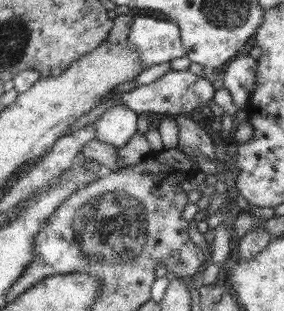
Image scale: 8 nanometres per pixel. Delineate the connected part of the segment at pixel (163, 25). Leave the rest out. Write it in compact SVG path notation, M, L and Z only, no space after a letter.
M137 16L131 28L130 41L137 45L144 69L188 55L181 26L171 19Z

